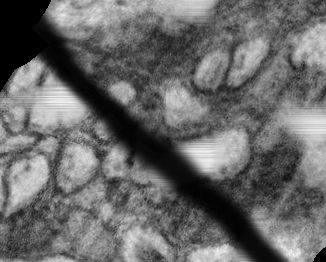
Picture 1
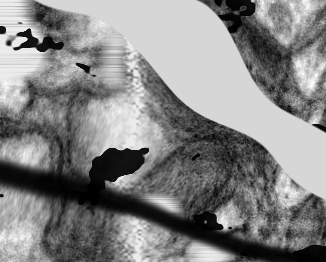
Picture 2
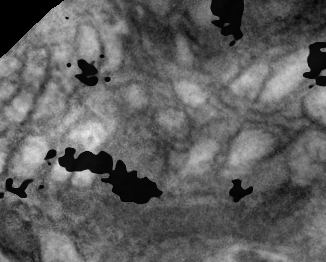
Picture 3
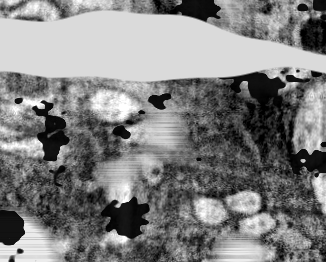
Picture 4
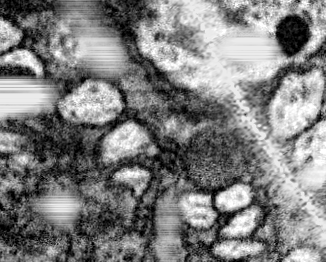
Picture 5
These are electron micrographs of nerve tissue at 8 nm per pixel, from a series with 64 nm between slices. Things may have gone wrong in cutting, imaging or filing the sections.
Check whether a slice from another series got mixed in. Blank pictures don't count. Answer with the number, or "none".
none

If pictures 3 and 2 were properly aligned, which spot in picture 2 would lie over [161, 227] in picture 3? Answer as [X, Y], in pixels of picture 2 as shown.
[204, 126]

